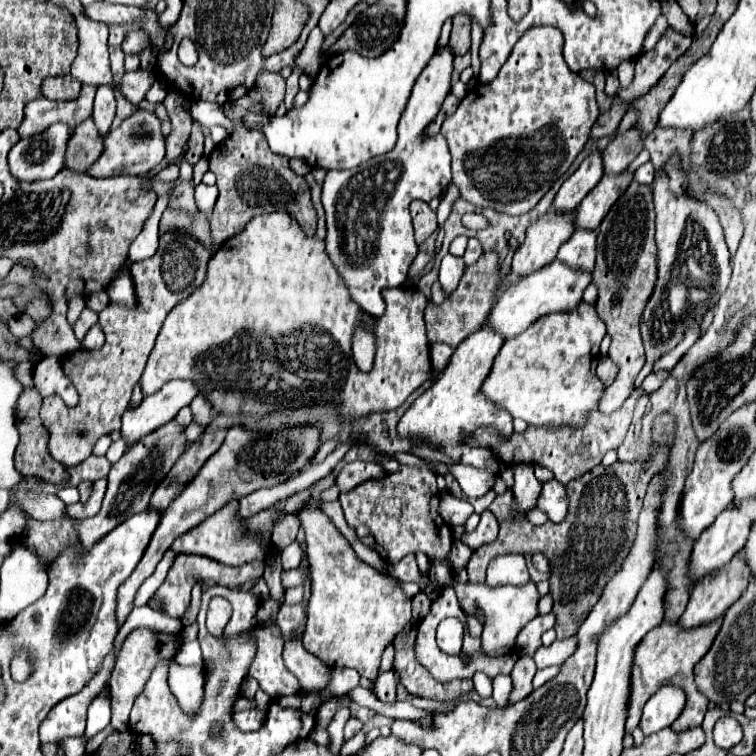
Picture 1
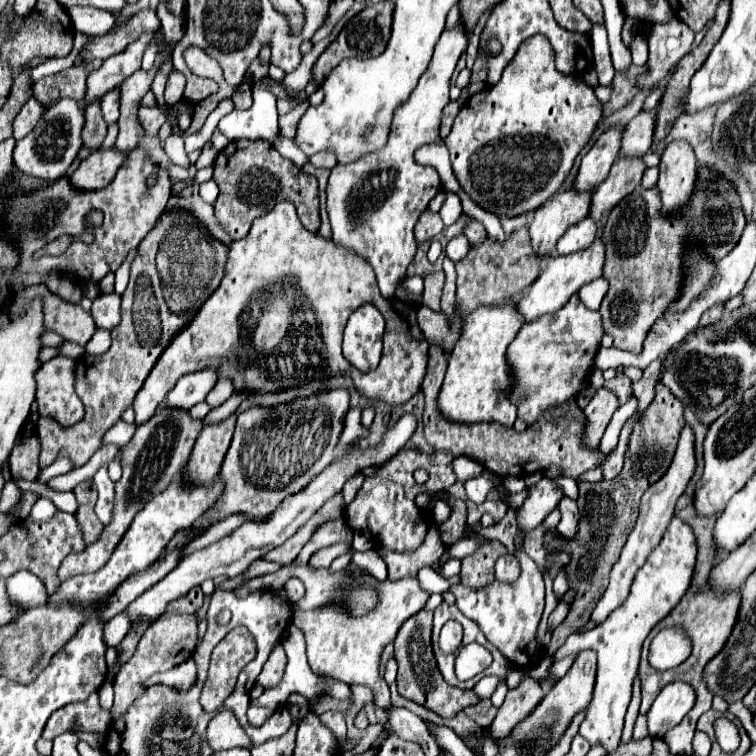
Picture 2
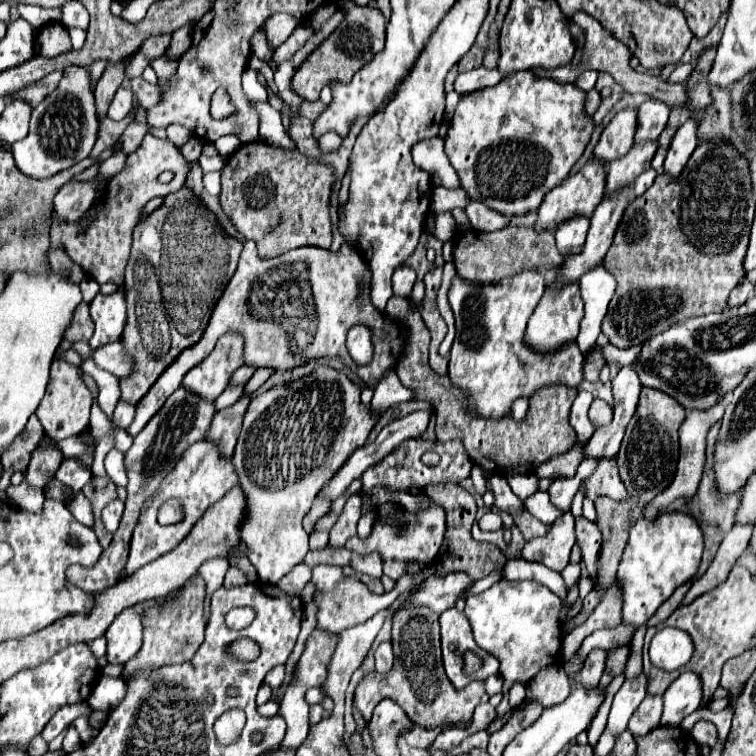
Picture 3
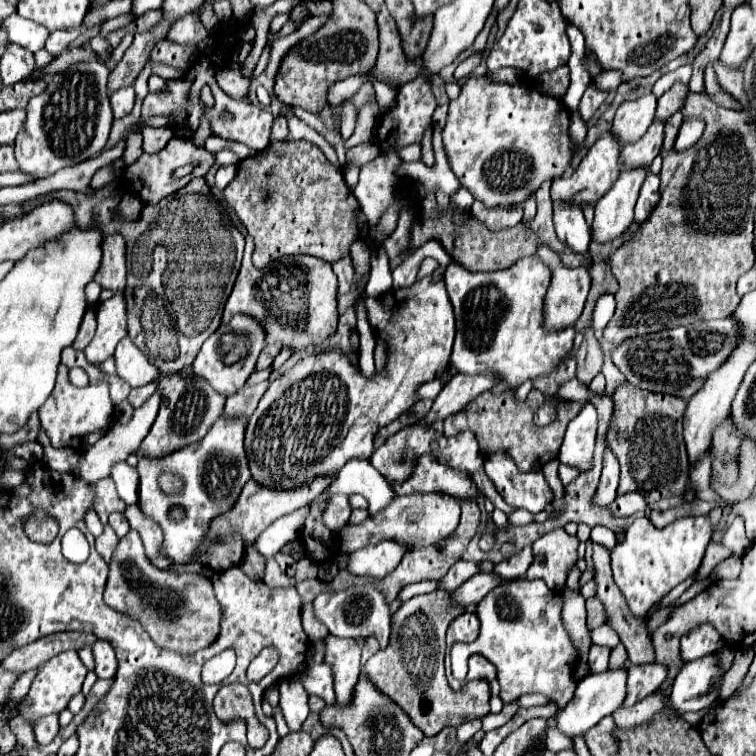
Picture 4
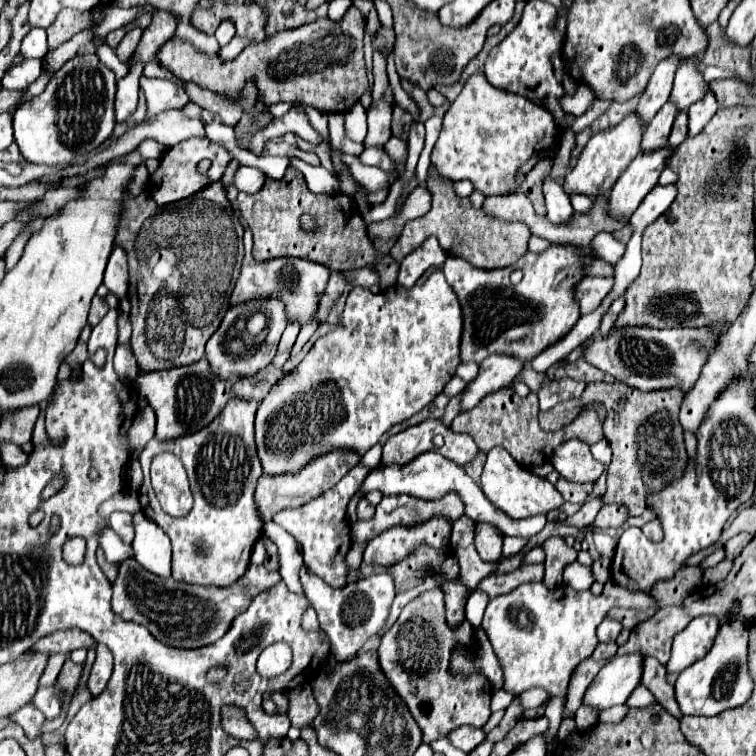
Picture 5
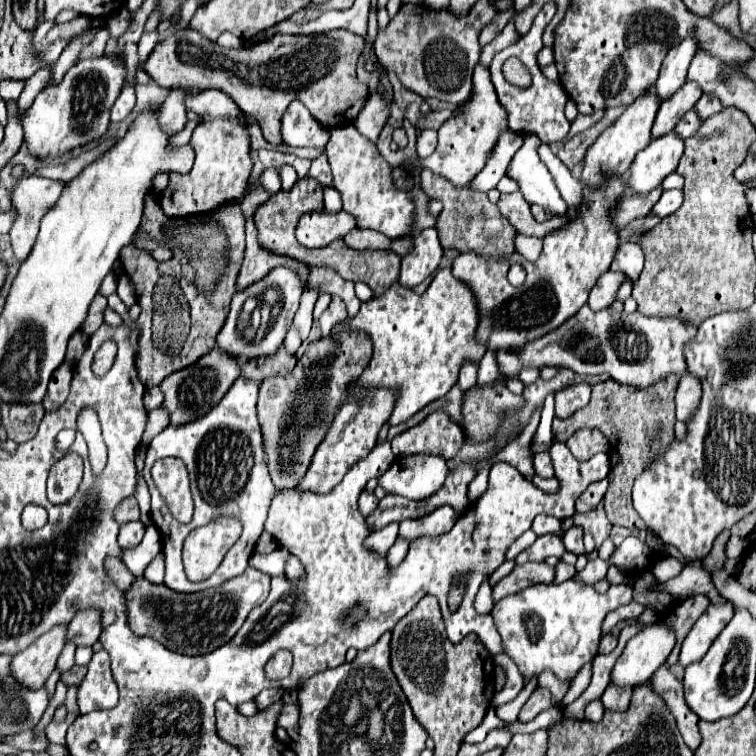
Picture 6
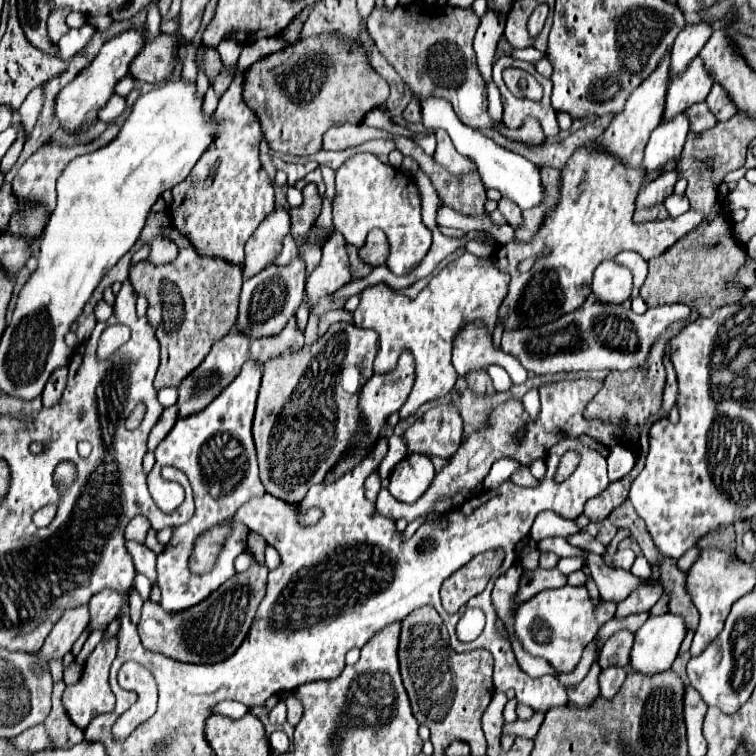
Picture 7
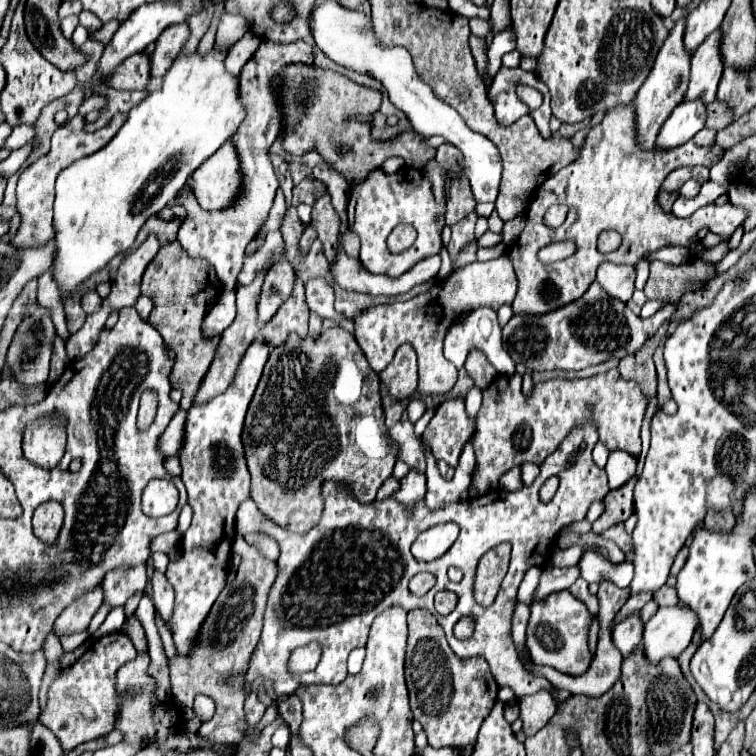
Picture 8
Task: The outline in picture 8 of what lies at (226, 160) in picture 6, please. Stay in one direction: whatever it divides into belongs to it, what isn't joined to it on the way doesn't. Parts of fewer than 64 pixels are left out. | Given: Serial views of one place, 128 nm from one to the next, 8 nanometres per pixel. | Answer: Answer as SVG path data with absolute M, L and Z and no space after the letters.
M262 40L258 50L254 52L254 56L244 64L244 68L240 72L238 100L246 108L246 118L240 124L238 132L230 138L234 148L236 148L236 154L238 154L242 184L240 184L236 198L232 200L232 204L228 208L208 212L198 204L190 184L186 184L178 192L176 202L188 210L184 222L178 230L178 242L188 252L188 256L202 258L208 264L212 264L216 268L216 274L220 276L220 282L224 284L224 294L218 298L218 303L208 314L220 314L220 316L232 314L234 316L232 322L234 321L236 317L236 284L238 284L238 274L244 266L244 248L264 226L268 212L272 208L276 190L278 190L278 178L276 178L272 164L268 160L268 146L280 134L282 114L278 110L278 100L276 100L274 88L270 86L270 78L284 64L290 64L290 62L306 62L308 64L308 62L312 62L312 56L314 56L312 52L314 52L312 44L308 44L304 40L296 40L290 44L276 44L272 40Z

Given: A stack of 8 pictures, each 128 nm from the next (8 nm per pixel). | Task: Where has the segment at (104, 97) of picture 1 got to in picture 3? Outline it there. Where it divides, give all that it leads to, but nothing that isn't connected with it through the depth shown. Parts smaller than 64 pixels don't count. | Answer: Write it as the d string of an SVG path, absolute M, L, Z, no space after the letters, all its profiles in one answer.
M120 88L112 102L110 102L110 108L108 108L108 118L112 120L122 120L128 112L132 110L132 90L130 88Z

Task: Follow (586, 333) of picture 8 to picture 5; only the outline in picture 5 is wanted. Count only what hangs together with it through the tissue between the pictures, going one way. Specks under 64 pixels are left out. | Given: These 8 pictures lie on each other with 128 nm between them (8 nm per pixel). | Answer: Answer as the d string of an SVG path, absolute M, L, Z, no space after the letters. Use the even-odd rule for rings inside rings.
M710 326L702 328L618 328L608 336L600 338L596 334L594 342L584 350L584 356L590 364L600 368L606 374L612 374L618 382L638 388L642 392L662 390L662 388L680 388L688 392L704 368L706 360L716 348L718 338L712 334ZM490 356L488 360L484 360L480 364L478 376L466 382L466 388L462 390L460 412L472 410L486 394L492 394L512 384L520 370L520 364L516 364L516 360L512 360L510 356Z

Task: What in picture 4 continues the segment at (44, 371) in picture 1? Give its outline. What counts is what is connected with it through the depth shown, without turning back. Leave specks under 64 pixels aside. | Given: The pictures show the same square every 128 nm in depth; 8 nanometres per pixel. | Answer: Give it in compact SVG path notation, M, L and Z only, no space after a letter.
M64 364L58 366L56 386L54 386L50 398L38 410L42 430L48 434L52 446L56 446L56 448L70 446L78 452L82 452L84 448L94 444L100 436L104 436L104 430L108 430L108 414L112 414L112 412L114 412L114 404L110 400L108 386L98 384L98 386L78 388L70 382L68 368Z

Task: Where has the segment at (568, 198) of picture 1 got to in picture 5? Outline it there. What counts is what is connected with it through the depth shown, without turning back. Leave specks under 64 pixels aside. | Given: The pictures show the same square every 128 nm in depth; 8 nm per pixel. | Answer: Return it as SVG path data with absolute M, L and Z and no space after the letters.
M672 58L672 60L660 62L658 68L654 70L654 74L634 110L634 114L644 122L644 126L650 124L652 118L656 116L656 112L668 102L676 68L678 68L678 58Z

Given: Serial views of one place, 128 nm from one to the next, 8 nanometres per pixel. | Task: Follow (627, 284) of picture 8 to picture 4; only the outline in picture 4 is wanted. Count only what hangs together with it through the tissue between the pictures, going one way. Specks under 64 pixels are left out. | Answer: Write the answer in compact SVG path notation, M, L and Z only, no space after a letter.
M540 246L538 256L550 268L552 280L558 280L558 284L548 286L548 292L546 292L546 298L544 298L542 326L544 326L546 332L558 332L558 330L570 328L570 326L576 324L576 320L582 314L584 302L586 302L586 296L588 296L588 290L590 290L590 274L588 274L586 268L566 268L566 266L562 266L556 252L552 252L548 246Z

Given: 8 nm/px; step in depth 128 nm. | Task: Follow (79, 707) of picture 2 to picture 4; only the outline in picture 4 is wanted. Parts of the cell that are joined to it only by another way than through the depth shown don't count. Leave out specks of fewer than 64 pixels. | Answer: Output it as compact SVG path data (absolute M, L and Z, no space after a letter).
M50 714L50 716L46 716L44 720L38 720L38 722L36 722L34 734L36 734L36 740L38 740L40 744L50 744L50 742L58 736L58 730L60 730L58 714Z

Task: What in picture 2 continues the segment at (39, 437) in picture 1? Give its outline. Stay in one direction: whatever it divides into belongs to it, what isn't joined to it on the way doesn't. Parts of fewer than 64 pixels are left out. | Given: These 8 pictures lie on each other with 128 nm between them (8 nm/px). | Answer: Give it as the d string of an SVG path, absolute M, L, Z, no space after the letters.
M36 432L24 436L12 450L10 456L10 474L12 478L34 480L38 474L38 456L40 456L40 438Z

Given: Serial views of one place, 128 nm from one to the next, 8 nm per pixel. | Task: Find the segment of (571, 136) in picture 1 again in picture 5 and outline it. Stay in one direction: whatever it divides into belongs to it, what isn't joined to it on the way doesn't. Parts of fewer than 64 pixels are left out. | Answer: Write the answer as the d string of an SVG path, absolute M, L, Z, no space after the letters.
M472 74L444 114L432 164L448 180L470 180L484 196L504 196L518 190L520 168L532 156L556 148L560 136L562 130L546 108L526 96L494 88L484 74Z

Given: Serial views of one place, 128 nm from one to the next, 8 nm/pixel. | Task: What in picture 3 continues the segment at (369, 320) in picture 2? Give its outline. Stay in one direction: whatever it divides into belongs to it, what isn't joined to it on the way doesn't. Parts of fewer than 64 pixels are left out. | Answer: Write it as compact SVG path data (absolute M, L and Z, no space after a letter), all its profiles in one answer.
M356 324L348 330L346 336L346 348L352 356L352 360L358 366L370 364L374 358L374 344L372 344L372 328L366 324Z

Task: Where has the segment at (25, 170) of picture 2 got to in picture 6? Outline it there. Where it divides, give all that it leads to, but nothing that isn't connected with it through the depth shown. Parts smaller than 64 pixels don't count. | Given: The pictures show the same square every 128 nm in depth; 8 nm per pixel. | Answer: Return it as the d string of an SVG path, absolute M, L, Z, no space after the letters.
M100 56L76 62L62 82L46 86L24 112L24 144L36 158L62 156L78 146L102 138L110 126L110 108L124 86L124 64L118 58Z

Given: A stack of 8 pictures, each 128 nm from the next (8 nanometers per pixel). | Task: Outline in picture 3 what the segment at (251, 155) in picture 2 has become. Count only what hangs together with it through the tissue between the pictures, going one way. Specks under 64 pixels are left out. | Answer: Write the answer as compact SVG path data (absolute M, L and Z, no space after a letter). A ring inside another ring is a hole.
M266 142L242 144L232 152L222 168L220 204L234 228L260 246L260 256L280 256L304 244L330 246L330 214L328 196L334 170L302 156L298 150L280 150ZM266 194L270 200L266 200ZM278 220L282 220L278 224ZM276 230L276 236L268 236Z

